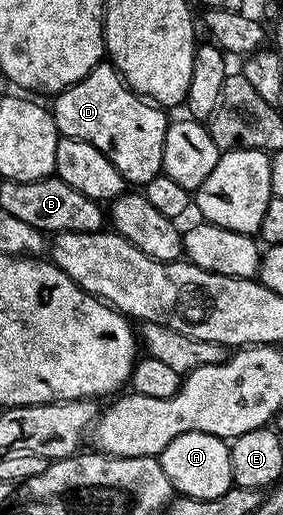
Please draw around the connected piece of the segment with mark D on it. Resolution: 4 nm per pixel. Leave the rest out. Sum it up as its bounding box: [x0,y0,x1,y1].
[53,64,167,186]

